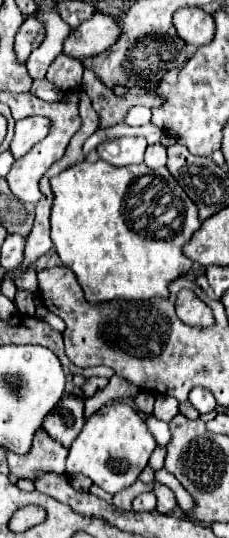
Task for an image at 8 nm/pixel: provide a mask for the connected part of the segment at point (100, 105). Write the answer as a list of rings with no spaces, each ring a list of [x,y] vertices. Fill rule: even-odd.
[[[85,68],[83,72],[83,82],[81,82],[81,88],[87,92],[87,96],[91,98],[93,102],[93,108],[97,110],[99,118],[101,118],[101,128],[105,126],[113,126],[113,124],[119,124],[123,122],[129,106],[135,106],[135,104],[143,104],[147,108],[153,108],[157,106],[161,100],[159,98],[153,98],[153,96],[147,96],[147,94],[127,94],[123,98],[115,96],[109,88],[105,88],[99,80],[97,80],[97,74],[89,68]]]

